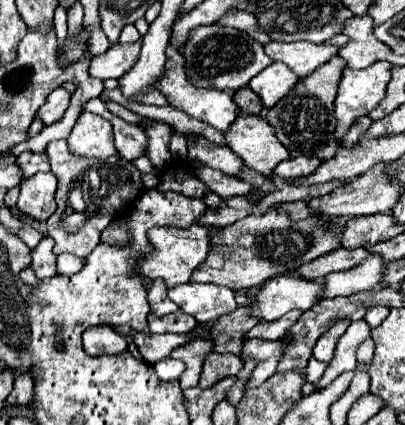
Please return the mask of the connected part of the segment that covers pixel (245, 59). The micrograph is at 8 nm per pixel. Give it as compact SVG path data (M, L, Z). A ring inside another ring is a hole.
M218 24L198 26L192 30L188 42L184 44L182 56L188 78L192 78L196 86L216 90L240 90L250 82L250 78L272 64L260 42L250 38L246 32L240 32L236 28L222 28Z

